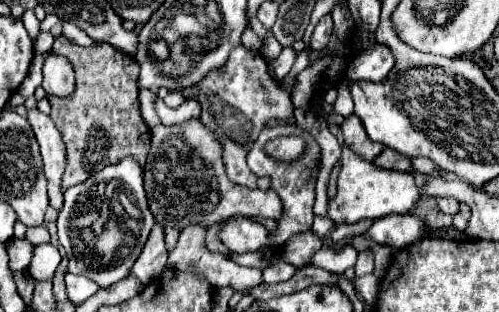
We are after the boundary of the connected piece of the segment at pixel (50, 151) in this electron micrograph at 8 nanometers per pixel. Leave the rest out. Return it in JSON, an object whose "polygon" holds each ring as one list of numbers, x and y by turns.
{"polygon":[[38,108,30,110,28,122,32,124,32,130,36,134,36,140,42,150,44,160,44,174,48,180,48,194,50,194,50,206,60,212,64,202,62,192,62,174,66,168,66,146,62,142,62,134,54,126,50,116,44,116]]}

